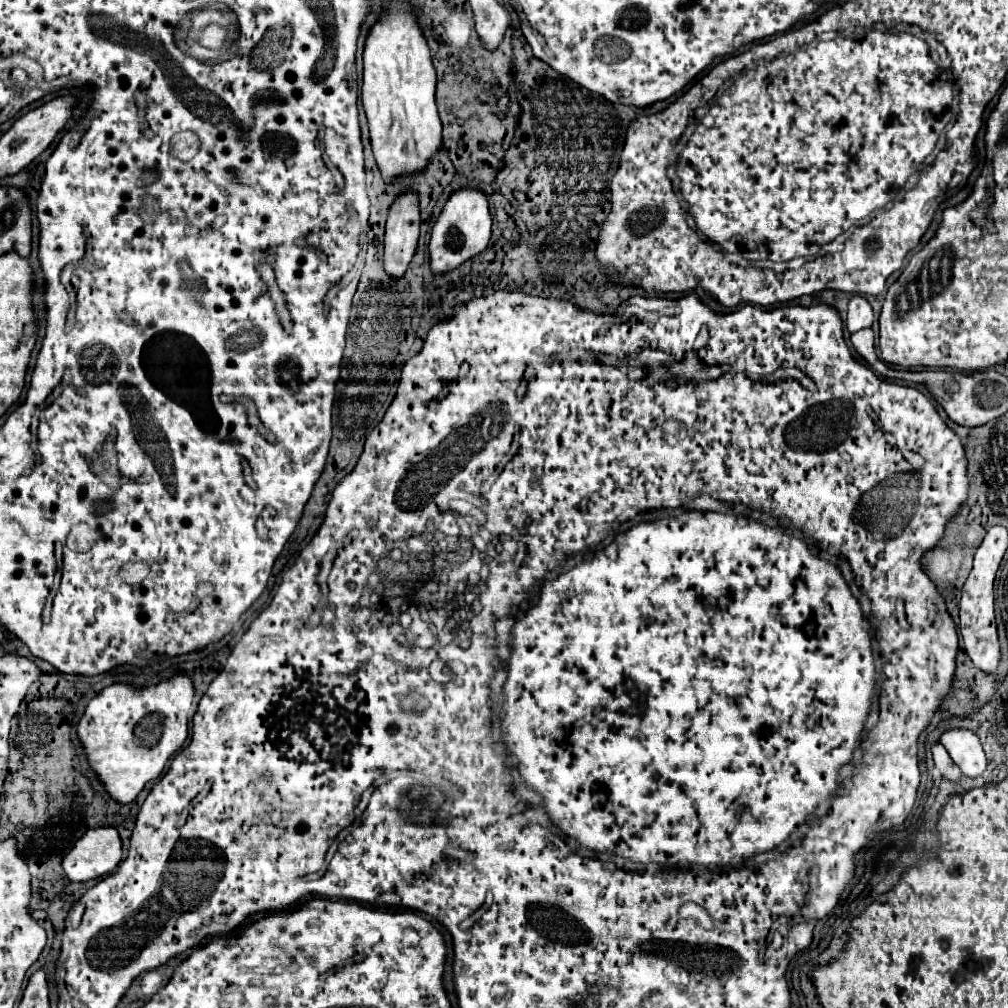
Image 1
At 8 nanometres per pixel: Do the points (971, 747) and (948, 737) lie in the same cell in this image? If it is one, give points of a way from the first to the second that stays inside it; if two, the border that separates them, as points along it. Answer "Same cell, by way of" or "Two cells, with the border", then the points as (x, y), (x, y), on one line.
Same cell, by way of (960, 742)

